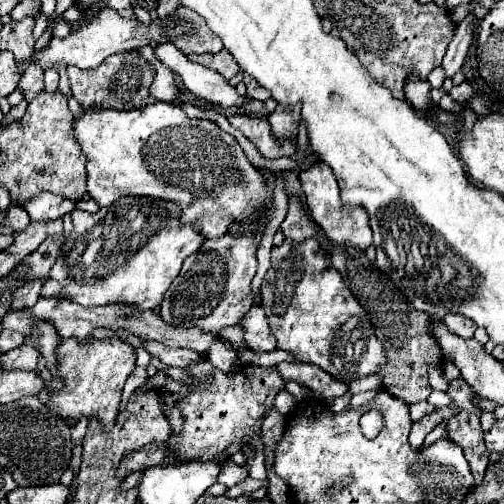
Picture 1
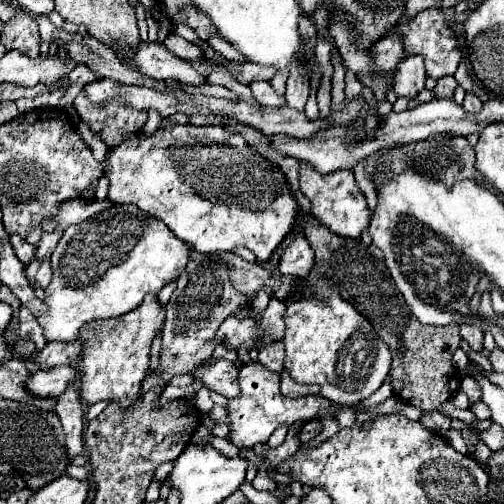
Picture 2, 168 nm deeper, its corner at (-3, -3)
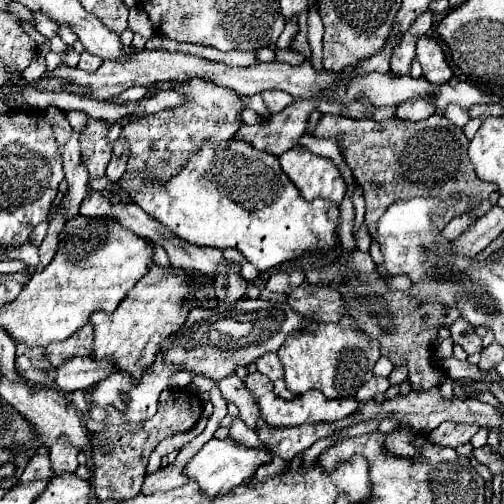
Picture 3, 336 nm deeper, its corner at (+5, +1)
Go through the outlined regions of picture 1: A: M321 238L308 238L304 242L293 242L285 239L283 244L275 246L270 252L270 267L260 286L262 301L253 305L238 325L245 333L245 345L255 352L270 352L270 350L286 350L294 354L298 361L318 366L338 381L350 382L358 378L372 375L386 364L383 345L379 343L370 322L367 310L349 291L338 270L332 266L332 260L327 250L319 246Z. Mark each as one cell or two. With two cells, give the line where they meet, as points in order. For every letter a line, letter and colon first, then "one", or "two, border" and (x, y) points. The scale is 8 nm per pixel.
A: two, border (260, 304), (270, 331), (275, 338), (276, 347)

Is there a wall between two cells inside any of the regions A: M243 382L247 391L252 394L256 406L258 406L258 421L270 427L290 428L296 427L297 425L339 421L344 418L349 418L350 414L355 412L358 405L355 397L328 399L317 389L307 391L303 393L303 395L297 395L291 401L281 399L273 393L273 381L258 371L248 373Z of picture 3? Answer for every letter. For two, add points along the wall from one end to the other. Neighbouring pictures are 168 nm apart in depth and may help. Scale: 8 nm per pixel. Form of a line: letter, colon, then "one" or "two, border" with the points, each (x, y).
A: one

